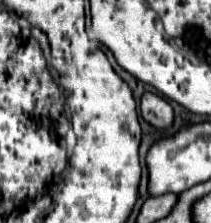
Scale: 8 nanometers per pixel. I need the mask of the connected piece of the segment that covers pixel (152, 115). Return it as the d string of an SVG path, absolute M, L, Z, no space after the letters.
M144 92L140 100L140 112L146 122L150 122L156 128L168 128L174 120L172 106L154 92Z

